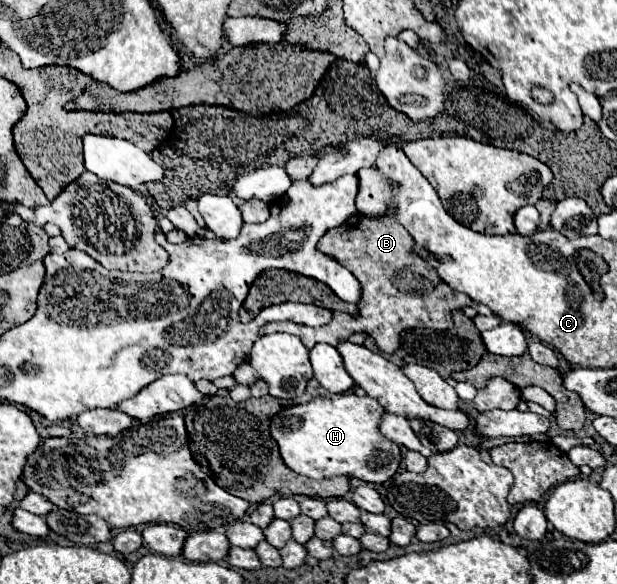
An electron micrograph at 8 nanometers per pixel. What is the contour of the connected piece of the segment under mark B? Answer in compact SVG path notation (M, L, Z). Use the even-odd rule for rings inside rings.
M389 212L383 218L367 218L363 214L355 214L345 224L341 224L339 228L329 230L319 240L317 250L323 252L325 256L337 260L341 266L345 266L359 280L361 290L363 290L361 300L357 302L357 306L359 306L359 318L355 320L355 318L351 318L349 314L345 314L344 312L333 312L331 322L325 324L325 326L319 326L319 328L311 328L311 326L303 326L303 324L295 324L295 322L271 322L271 324L265 324L259 330L261 336L263 334L271 334L271 332L287 332L287 334L293 334L293 336L301 338L303 346L307 350L311 350L319 342L337 346L343 340L347 340L351 334L363 332L363 334L369 334L377 342L379 350L393 352L399 346L399 334L403 330L409 330L409 328L449 330L453 326L453 310L463 310L467 306L473 306L473 300L469 296L451 290L439 278L439 274L435 272L435 268L431 268L421 256L417 256L413 252L413 238L411 238L411 234L397 222L397 218L395 218L393 212Z

